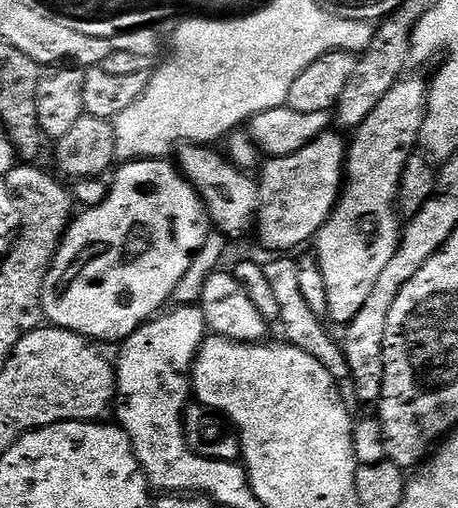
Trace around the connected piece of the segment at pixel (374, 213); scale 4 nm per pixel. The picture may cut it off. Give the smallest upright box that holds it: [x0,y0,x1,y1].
[314,78,430,325]

